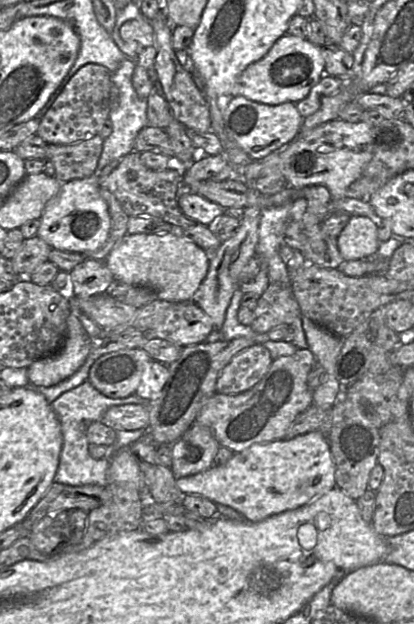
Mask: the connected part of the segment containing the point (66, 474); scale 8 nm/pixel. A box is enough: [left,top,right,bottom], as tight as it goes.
[53,380,139,486]

